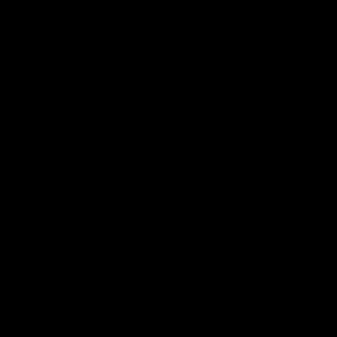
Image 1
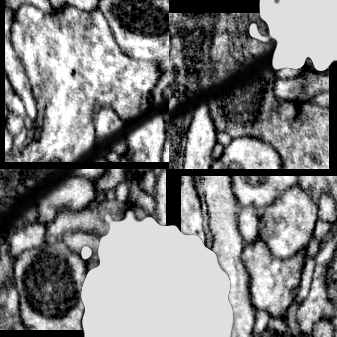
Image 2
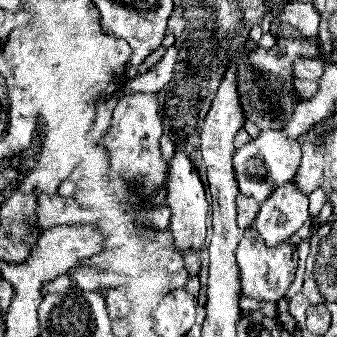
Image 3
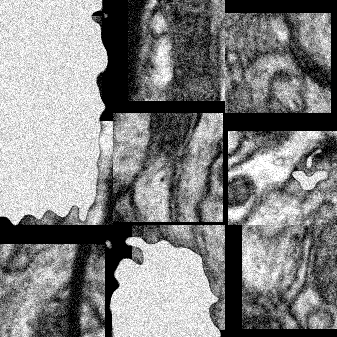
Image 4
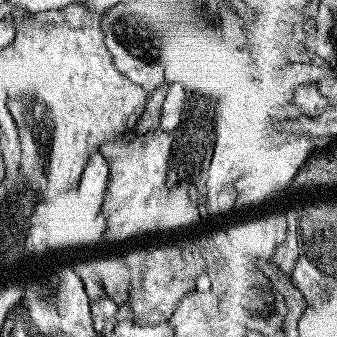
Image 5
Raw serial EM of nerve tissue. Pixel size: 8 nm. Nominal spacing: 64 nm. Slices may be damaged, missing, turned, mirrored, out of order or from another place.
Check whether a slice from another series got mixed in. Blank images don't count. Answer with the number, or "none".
none

